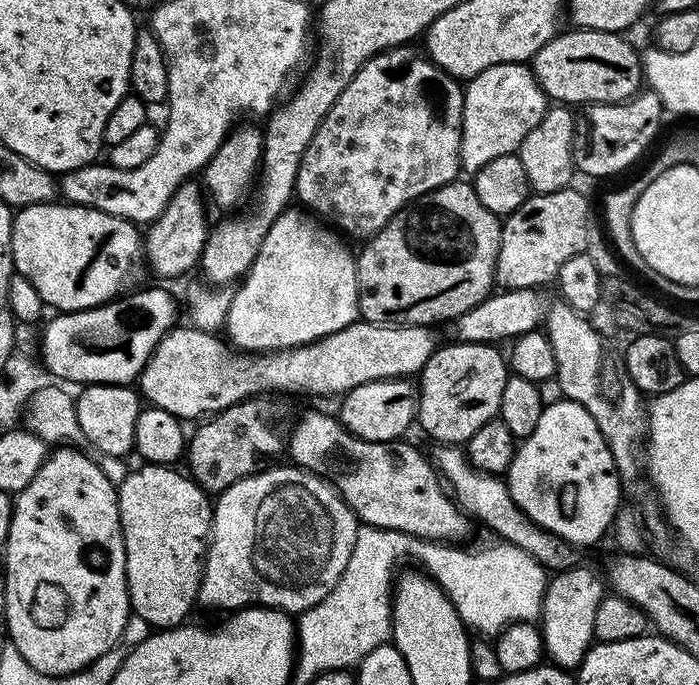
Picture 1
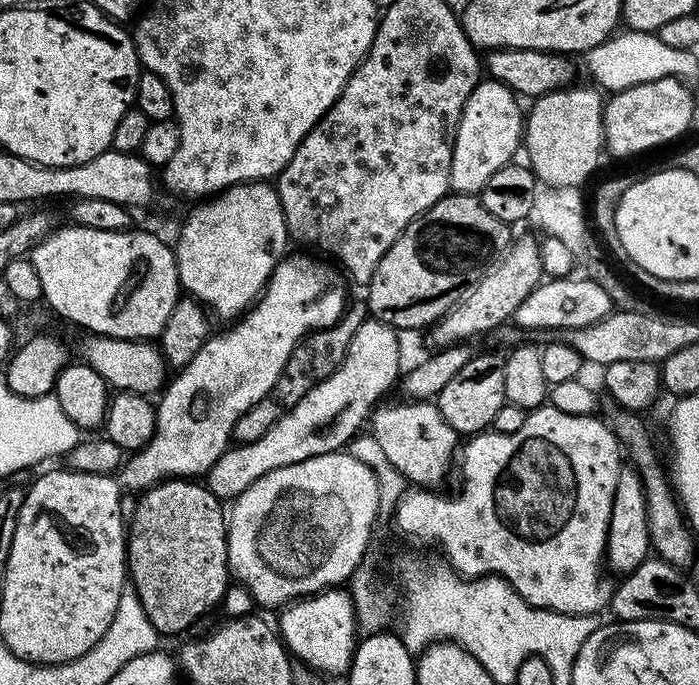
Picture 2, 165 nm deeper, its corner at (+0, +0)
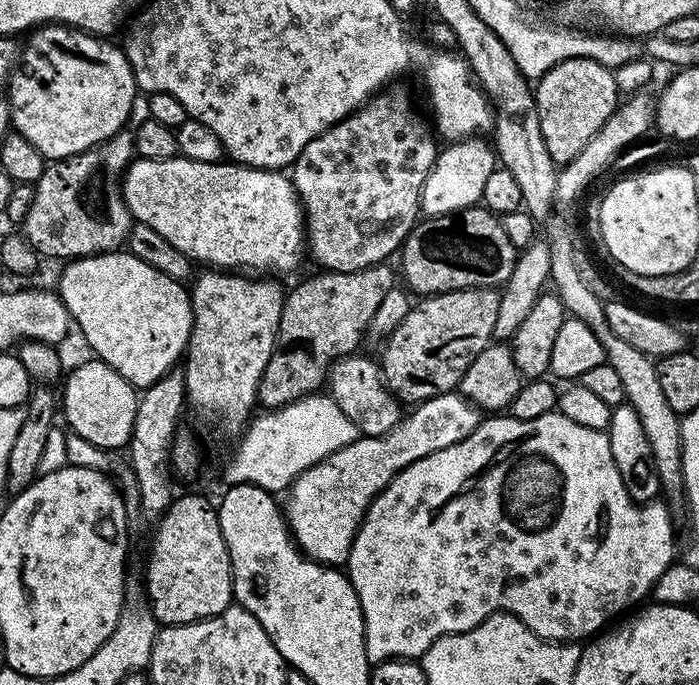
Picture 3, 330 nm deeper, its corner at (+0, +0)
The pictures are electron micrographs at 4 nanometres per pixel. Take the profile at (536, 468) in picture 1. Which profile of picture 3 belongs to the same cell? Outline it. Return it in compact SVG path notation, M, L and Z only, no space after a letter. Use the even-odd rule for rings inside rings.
M559 410L542 414L542 418L533 420L515 420L507 414L481 419L474 434L462 438L462 442L446 446L446 450L426 454L426 458L418 458L418 462L403 468L372 499L372 504L366 510L346 561L346 575L362 606L364 641L369 661L377 665L383 660L422 657L426 650L430 650L430 646L434 646L434 642L438 642L438 638L452 636L455 632L468 632L496 612L509 612L511 616L518 617L530 631L544 640L584 642L595 637L605 625L617 619L615 616L619 612L627 613L631 604L639 605L639 600L651 593L658 578L674 562L675 556L672 555L676 552L676 544L672 541L669 505L660 503L636 504L630 494L626 494L622 474L618 474L618 466L614 466L614 454L610 454L607 431L599 432L590 430L590 426L578 426L578 422L570 422L570 418L563 416Z

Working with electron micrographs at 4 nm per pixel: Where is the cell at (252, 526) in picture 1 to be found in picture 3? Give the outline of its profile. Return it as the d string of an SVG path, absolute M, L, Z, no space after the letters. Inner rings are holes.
M459 391L424 400L409 412L409 416L401 415L394 430L381 436L361 436L350 446L329 451L322 462L292 481L286 492L286 519L288 530L304 555L319 564L343 565L372 499L418 458L446 450L446 446L454 446L474 434L482 419L481 409L465 400Z

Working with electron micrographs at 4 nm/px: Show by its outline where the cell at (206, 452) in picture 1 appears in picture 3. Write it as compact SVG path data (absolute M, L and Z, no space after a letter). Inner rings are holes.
M387 263L375 264L373 268L363 268L357 272L317 271L317 276L304 280L293 292L289 291L284 298L282 318L276 335L276 351L270 362L266 362L266 370L260 379L256 399L264 410L281 408L292 404L304 396L319 393L325 387L330 365L341 356L351 356L357 351L360 339L365 339L370 318L382 303L382 298L390 294L394 287L392 272Z

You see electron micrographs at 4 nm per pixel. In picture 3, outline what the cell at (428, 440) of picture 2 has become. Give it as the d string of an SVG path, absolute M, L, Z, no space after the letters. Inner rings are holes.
M360 355L341 356L339 360L335 360L328 369L326 388L332 399L338 402L338 410L342 410L342 414L346 414L350 422L354 422L361 436L381 436L394 430L394 426L400 421L402 404L384 383L377 361L367 360Z

